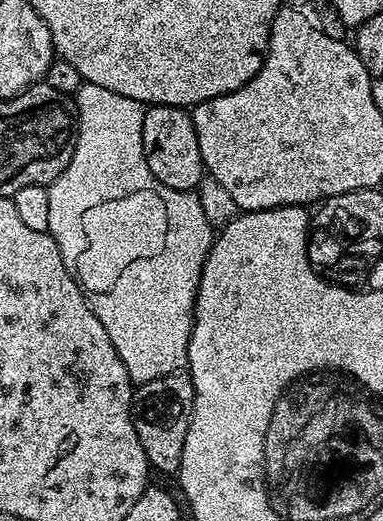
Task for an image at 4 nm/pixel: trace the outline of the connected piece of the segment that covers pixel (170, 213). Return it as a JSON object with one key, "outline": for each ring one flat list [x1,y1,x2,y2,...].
{"outline":[[82,83,75,93,77,106,77,145,75,154,71,154,71,162,59,178,48,185,51,198,49,211,49,235,55,238,59,246,59,254,63,254,63,262,72,276,76,276,82,292,89,300,91,310,99,322,103,322,103,330,107,330,107,338,115,346,123,366,127,366,127,374,134,385,140,386,155,378,163,378,163,374,180,372,189,362,189,339,193,329,193,307,197,301,197,287,203,274,203,266,207,254,215,239,215,228,209,224,200,206,200,198,196,191,180,192,171,186,163,186,155,174,151,174,151,166,147,166,147,158,143,154,143,118,145,108,135,98,127,98,127,94,115,94,115,90,107,90,107,86,95,86]]}

